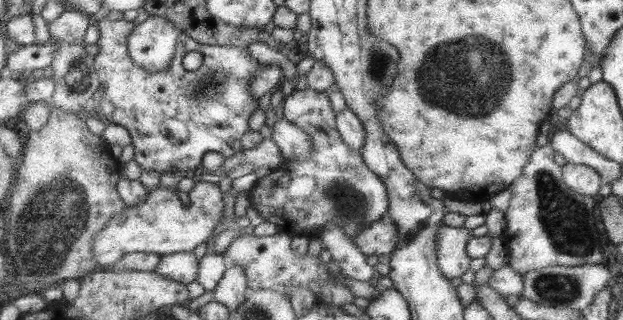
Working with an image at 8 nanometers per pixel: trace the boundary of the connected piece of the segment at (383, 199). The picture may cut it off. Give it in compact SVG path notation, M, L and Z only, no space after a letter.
M309 87L302 91L297 88L289 91L282 115L288 122L294 122L302 130L306 130L306 134L311 136L314 150L306 160L285 160L280 168L258 179L255 187L249 192L250 200L252 208L265 220L278 226L280 232L311 237L318 235L326 224L336 223L353 240L364 227L388 216L390 194L385 181L370 170L363 154L343 139L337 128L337 113L334 112L327 95L327 92L318 92Z

